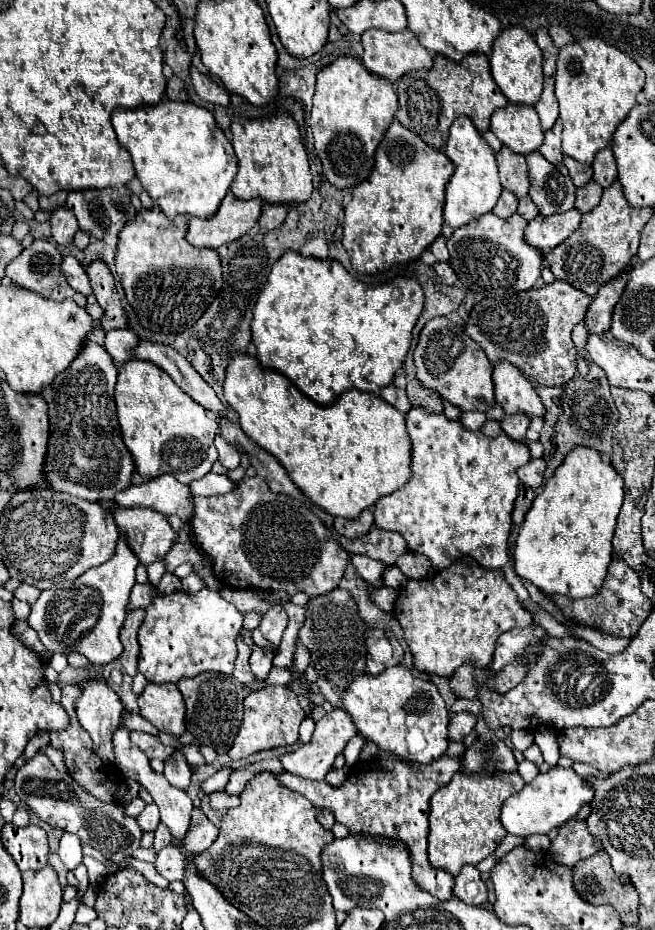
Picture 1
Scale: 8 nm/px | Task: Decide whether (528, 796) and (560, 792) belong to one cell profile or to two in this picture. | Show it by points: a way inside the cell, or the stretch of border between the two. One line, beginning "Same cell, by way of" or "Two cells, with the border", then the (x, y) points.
Same cell, by way of (557, 797)

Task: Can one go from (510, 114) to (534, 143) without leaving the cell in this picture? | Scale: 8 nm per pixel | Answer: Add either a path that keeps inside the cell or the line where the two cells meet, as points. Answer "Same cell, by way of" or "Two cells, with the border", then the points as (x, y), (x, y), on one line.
Same cell, by way of (516, 114), (522, 133)

